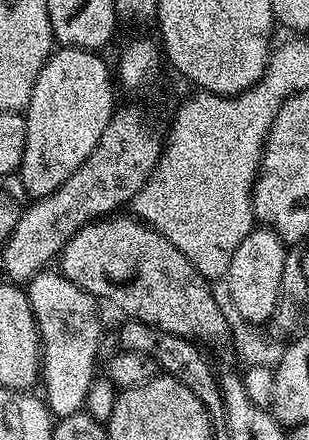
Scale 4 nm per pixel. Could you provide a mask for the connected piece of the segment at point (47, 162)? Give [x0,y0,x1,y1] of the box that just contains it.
[17,47,117,197]

